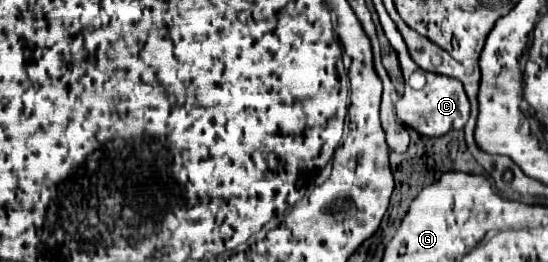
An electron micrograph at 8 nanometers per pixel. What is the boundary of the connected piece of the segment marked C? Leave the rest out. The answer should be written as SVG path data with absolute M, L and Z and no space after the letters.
M425 73L425 77L427 83L421 91L405 89L403 97L397 103L397 117L403 121L403 125L415 129L425 137L441 137L451 129L463 129L471 111L463 85L453 77L443 77L435 73Z

